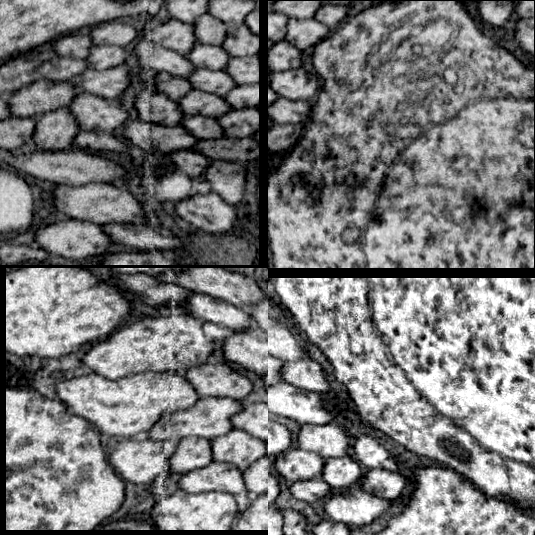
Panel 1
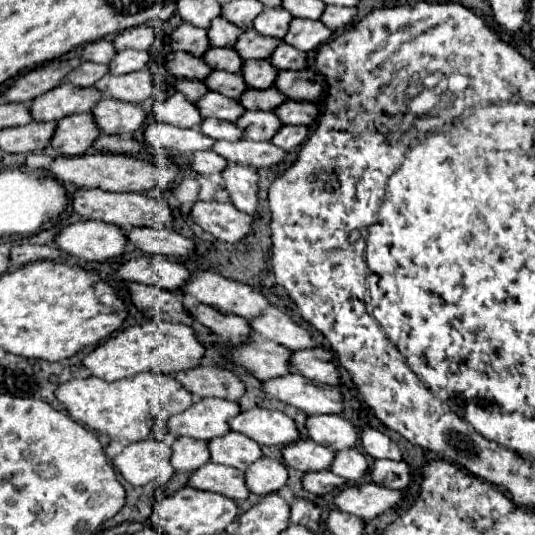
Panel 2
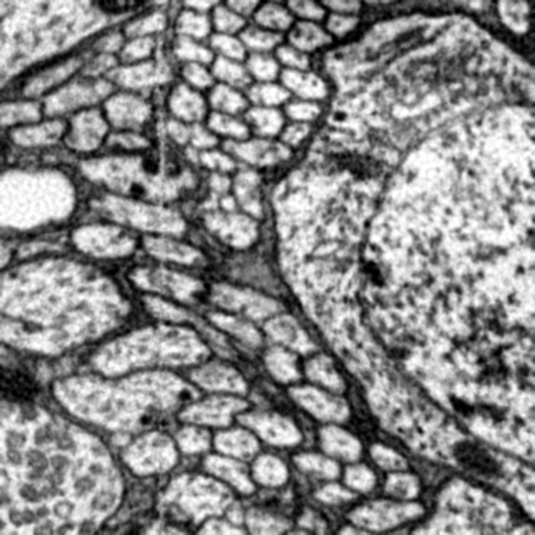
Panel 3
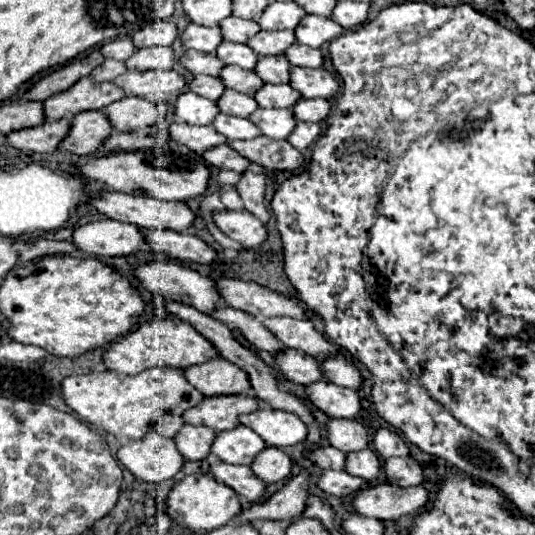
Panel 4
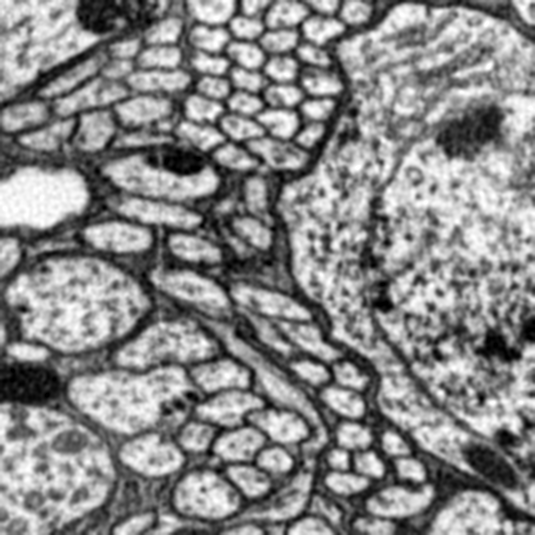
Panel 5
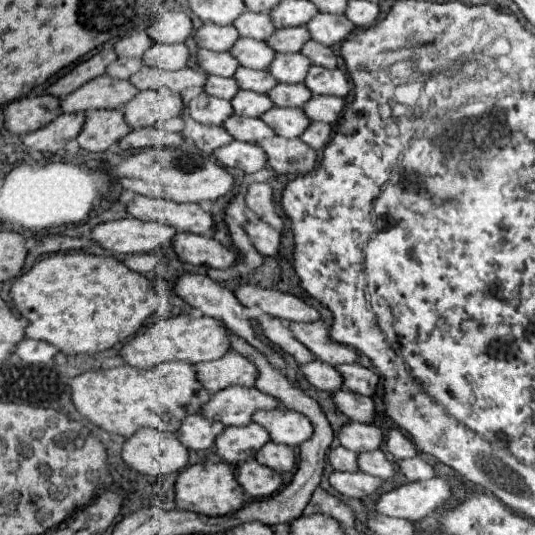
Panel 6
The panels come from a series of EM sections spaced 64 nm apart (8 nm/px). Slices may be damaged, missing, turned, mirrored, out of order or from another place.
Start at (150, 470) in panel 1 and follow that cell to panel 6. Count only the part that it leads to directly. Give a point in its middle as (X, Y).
(153, 453)

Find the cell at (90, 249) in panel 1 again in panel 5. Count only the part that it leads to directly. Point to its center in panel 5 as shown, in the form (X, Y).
(112, 237)

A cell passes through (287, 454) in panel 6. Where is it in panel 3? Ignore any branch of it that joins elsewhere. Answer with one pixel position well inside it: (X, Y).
(271, 471)

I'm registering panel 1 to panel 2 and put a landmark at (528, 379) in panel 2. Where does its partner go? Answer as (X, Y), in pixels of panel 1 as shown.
(528, 396)

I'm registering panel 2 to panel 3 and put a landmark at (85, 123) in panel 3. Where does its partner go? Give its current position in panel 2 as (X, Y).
(80, 126)

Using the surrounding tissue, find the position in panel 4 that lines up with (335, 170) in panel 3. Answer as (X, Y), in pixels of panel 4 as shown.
(334, 175)

